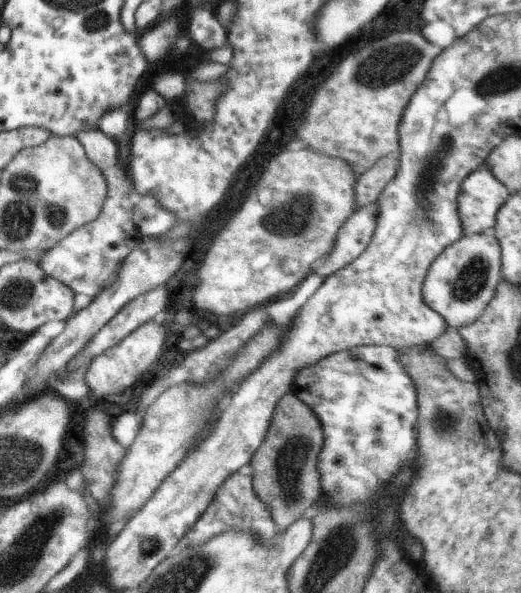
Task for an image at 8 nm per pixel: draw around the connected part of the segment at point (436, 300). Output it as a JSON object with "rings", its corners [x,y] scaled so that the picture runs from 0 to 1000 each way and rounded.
{"rings":[[[944,391],[914,393],[887,398],[852,422],[854,427],[846,427],[839,440],[829,440],[831,454],[821,454],[823,474],[816,474],[816,508],[831,514],[831,523],[852,536],[858,551],[877,560],[916,541],[944,508],[954,481],[965,470],[962,413]]]}

